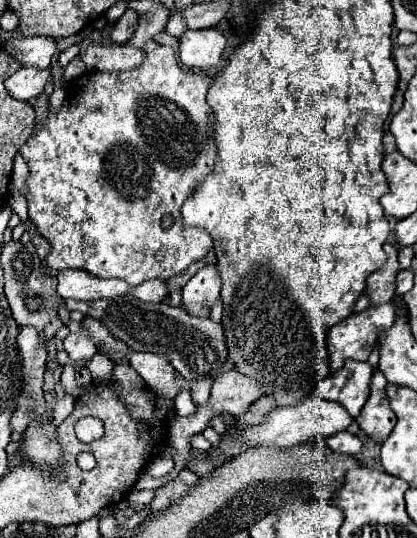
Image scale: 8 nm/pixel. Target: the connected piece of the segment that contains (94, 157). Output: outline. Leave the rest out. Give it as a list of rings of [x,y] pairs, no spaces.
[[[159,45],[155,51],[147,53],[145,61],[123,73],[87,73],[81,77],[75,85],[75,95],[69,95],[59,109],[57,115],[49,113],[47,119],[41,123],[41,127],[33,133],[33,139],[29,139],[19,151],[23,159],[29,165],[29,179],[27,179],[27,201],[29,201],[29,219],[37,227],[37,231],[51,243],[51,253],[47,257],[47,263],[51,269],[85,269],[95,277],[111,279],[119,277],[125,279],[129,285],[141,285],[149,279],[161,279],[167,281],[173,275],[179,275],[183,269],[187,269],[191,263],[203,259],[213,249],[213,239],[207,231],[195,229],[195,227],[183,227],[181,221],[181,205],[193,191],[199,187],[199,183],[213,171],[215,159],[217,159],[217,145],[215,145],[215,117],[211,107],[205,101],[207,89],[211,85],[213,77],[205,71],[193,71],[183,69],[177,59],[173,47]]]

